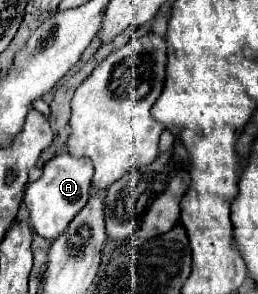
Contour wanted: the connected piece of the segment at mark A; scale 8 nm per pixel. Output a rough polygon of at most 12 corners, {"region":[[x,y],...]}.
{"region":[[65,154],[25,190],[31,228],[57,240],[91,196],[93,164]]}

